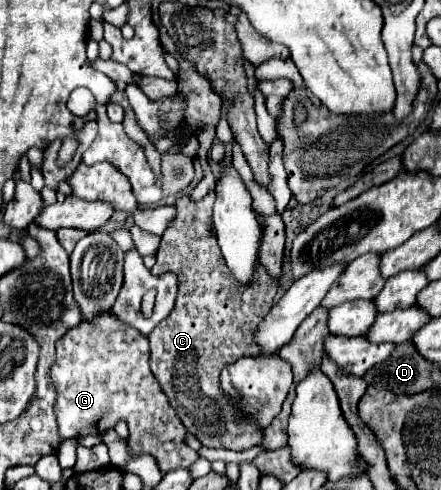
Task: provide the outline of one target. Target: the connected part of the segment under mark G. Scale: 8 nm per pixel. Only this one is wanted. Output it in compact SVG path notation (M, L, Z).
M111 310L99 314L95 322L81 322L59 338L51 380L57 390L55 416L63 440L103 434L123 420L129 426L129 454L153 456L163 474L175 468L189 468L199 458L183 442L185 426L149 370L147 338L139 330L119 322Z

